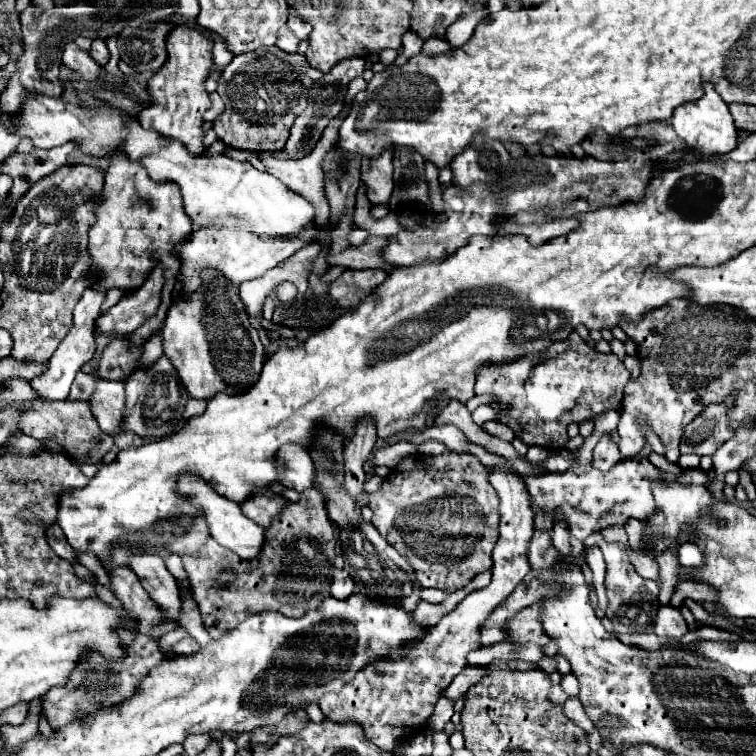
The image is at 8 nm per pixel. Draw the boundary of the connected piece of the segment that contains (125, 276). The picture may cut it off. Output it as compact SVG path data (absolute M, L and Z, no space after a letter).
M123 148L111 156L111 166L105 172L103 200L95 210L95 224L89 230L89 254L93 256L93 266L99 268L103 278L97 282L97 288L109 290L113 286L135 290L151 274L157 262L165 266L165 288L161 308L155 318L147 322L147 328L139 328L131 338L137 344L143 344L151 332L157 332L163 326L169 306L173 304L175 274L179 272L179 260L173 256L175 246L191 238L191 218L183 210L183 198L177 184L165 182L157 184L149 178L141 162L131 160Z

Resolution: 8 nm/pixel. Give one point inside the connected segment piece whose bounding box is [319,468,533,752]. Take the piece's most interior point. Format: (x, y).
(389, 699)

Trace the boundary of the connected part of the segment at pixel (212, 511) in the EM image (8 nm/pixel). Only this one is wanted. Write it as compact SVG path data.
M183 476L177 484L177 490L183 492L183 494L189 494L193 504L201 510L201 514L207 518L207 526L211 530L211 536L215 538L217 544L233 550L239 558L243 560L253 560L255 556L259 556L259 552L263 550L263 540L265 540L265 530L255 524L253 520L249 520L239 504L227 500L225 496L219 496L211 486L207 486L201 478L195 478L195 476Z

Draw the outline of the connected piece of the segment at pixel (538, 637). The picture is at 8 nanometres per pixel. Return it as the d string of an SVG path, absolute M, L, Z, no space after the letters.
M539 606L523 608L509 620L507 634L519 642L535 642L539 646L547 646L551 638L543 632L543 624L539 624Z

